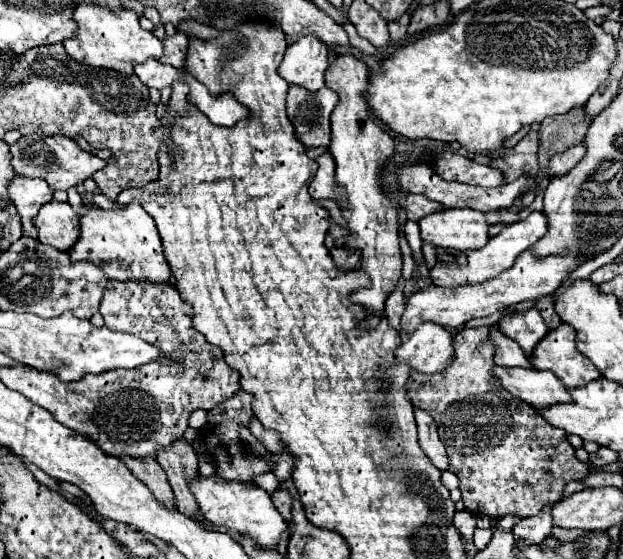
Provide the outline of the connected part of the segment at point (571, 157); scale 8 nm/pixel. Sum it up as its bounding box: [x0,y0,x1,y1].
[549,145,585,177]

